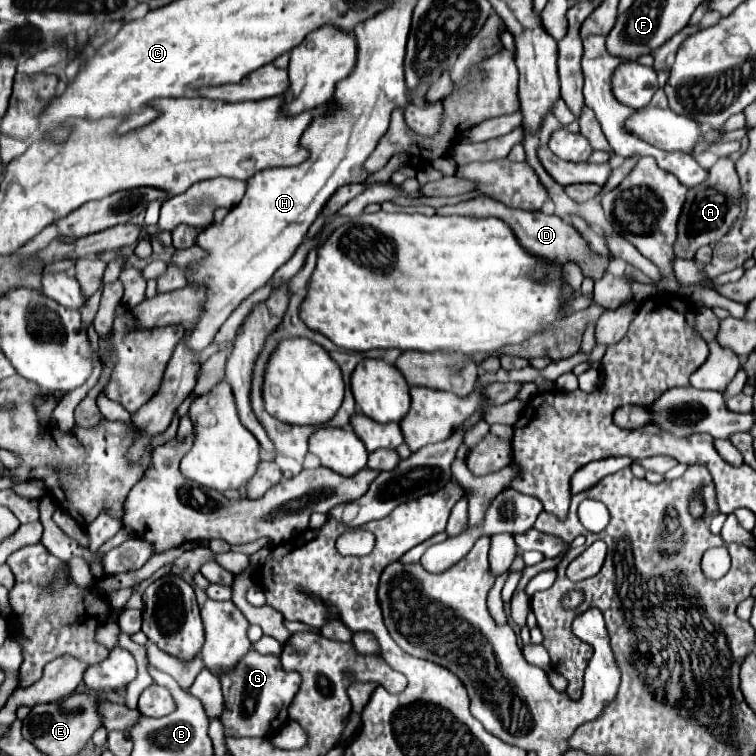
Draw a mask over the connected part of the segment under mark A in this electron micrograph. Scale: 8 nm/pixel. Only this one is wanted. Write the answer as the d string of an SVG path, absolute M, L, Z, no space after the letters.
M730 157L718 159L710 169L708 169L708 179L702 185L696 185L694 189L688 191L680 221L678 221L678 241L674 245L674 251L678 257L684 259L694 259L694 253L702 245L718 243L728 231L730 225L738 219L740 213L740 179L734 167L734 161Z

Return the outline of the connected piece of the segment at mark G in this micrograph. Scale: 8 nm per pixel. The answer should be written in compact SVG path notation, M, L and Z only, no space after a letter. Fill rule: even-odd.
M254 649L240 661L230 675L222 677L222 693L226 713L222 725L226 737L270 737L288 721L288 705L298 693L300 677L294 671L284 671L280 657L260 655ZM250 717L250 723L248 723Z

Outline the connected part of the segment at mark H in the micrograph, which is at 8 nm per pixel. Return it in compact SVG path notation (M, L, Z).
M394 3L354 29L358 41L354 71L334 89L334 97L328 103L330 113L326 113L326 117L314 117L310 129L302 133L302 145L310 149L310 161L302 161L302 165L290 169L262 169L262 173L248 179L244 199L230 209L224 221L210 223L198 233L196 245L206 251L206 257L188 263L186 279L192 287L206 287L206 301L202 317L190 327L188 337L184 337L190 351L200 353L206 349L230 313L246 297L264 287L276 269L294 255L306 239L308 227L338 187L362 183L368 177L362 163L386 133L392 109L404 107L406 123L416 133L424 137L438 133L442 103L422 101L406 105L404 53L412 9L414 7L408 3Z

